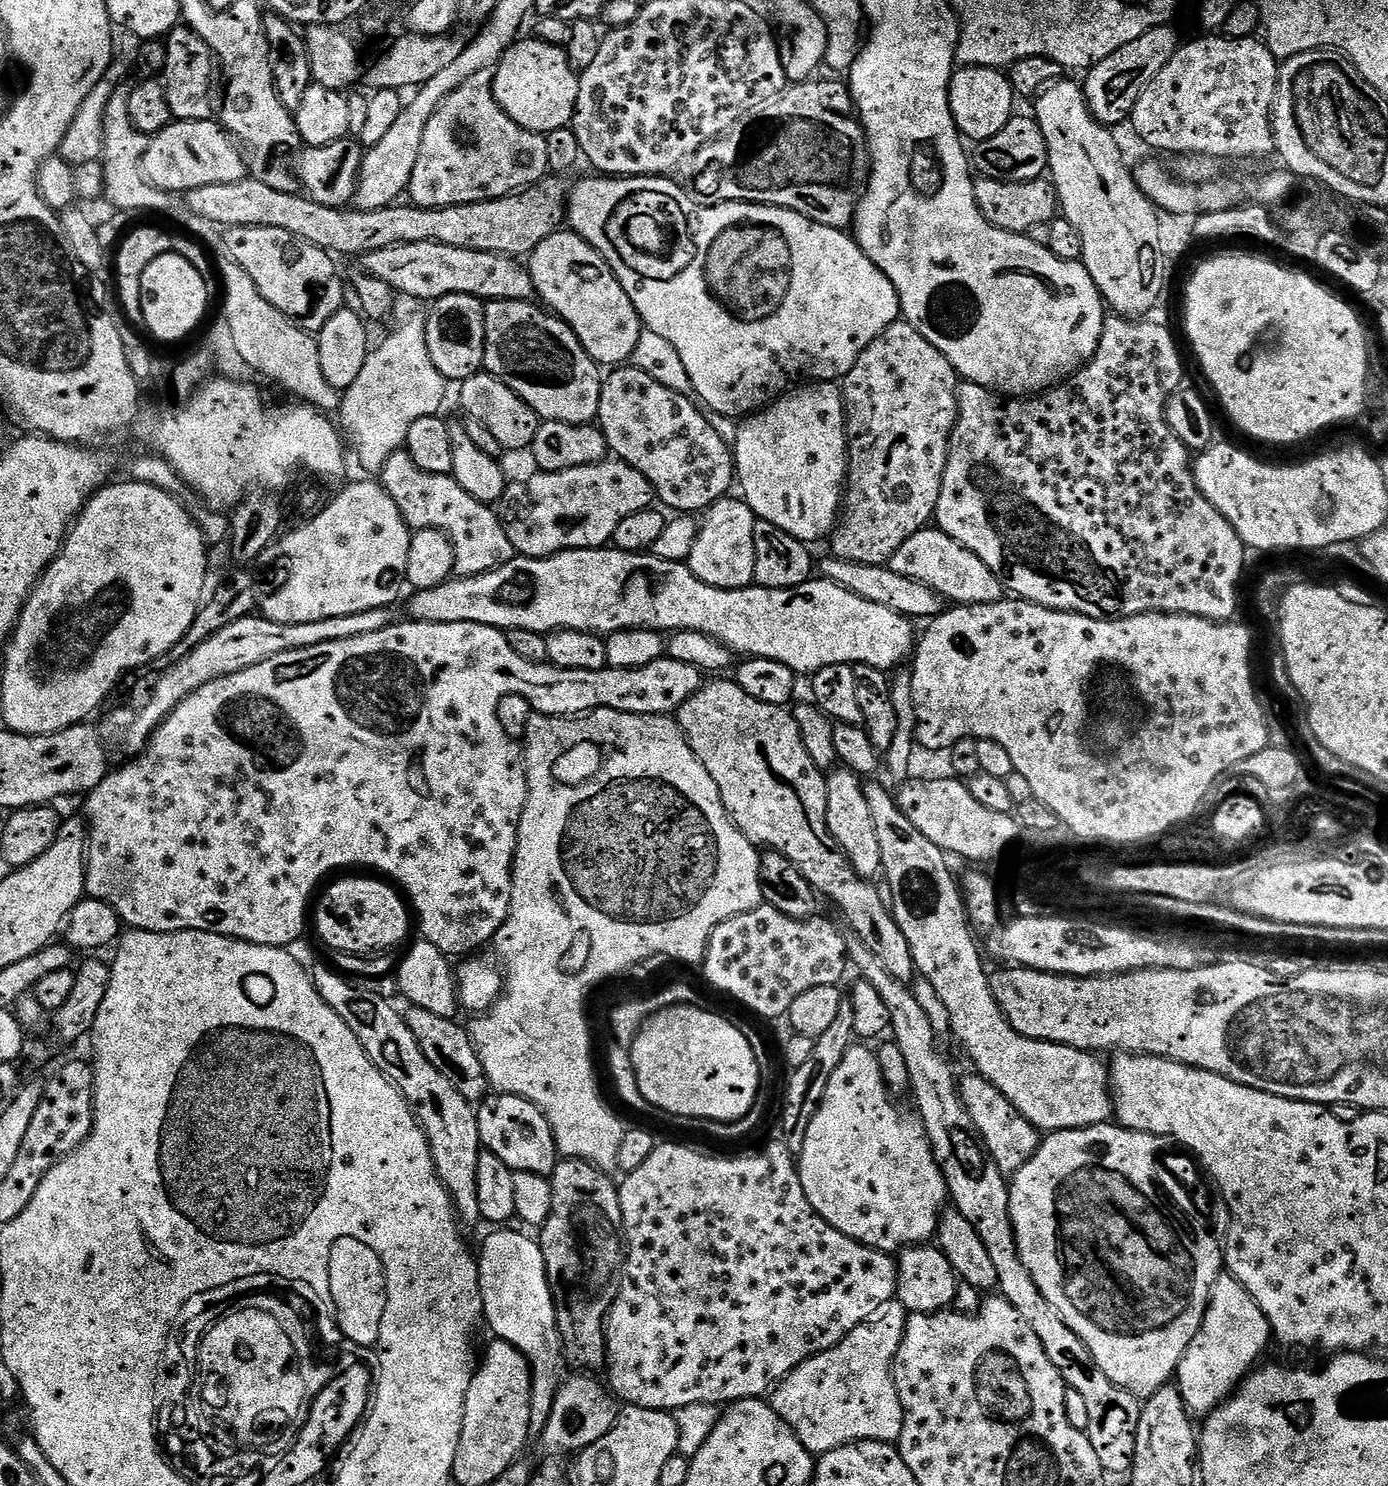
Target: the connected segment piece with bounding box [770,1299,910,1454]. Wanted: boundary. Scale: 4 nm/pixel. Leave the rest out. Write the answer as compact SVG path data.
M891 1300L883 1318L858 1325L830 1350L803 1360L772 1389L772 1409L794 1430L808 1452L823 1454L860 1440L899 1441L904 1411L892 1381L892 1363L909 1315L899 1300Z

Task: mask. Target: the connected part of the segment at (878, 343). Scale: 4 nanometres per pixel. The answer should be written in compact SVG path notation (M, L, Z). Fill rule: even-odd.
M906 322L891 324L885 332L878 334L866 350L854 362L852 369L842 381L842 395L844 398L844 419L846 421L846 431L848 433L848 479L846 481L846 491L842 497L842 515L831 533L832 540L831 555L838 560L849 560L859 564L883 564L887 565L892 559L894 550L906 542L914 534L918 534L922 529L929 527L930 521L935 517L936 507L938 506L938 494L942 490L942 478L946 470L946 458L948 457L948 440L952 437L952 427L956 424L958 414L958 377L954 366L943 356L937 348L930 346L914 326Z

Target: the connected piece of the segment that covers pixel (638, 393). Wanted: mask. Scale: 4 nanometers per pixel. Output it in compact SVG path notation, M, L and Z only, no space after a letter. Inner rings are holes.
M616 366L603 377L600 385L600 401L596 420L600 433L604 436L607 451L615 459L628 464L638 474L647 478L652 486L655 499L665 504L665 509L673 508L676 514L700 514L711 504L717 504L734 488L736 461L733 449L726 443L718 430L710 426L704 417L704 408L692 396L683 396L662 382L654 382L650 374L631 366Z

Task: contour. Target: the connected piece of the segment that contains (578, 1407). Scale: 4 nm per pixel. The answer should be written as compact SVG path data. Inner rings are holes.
M572 1374L563 1381L558 1390L558 1398L554 1398L554 1410L550 1410L550 1422L546 1422L544 1427L544 1435L542 1443L549 1448L549 1453L560 1454L556 1452L572 1452L571 1454L579 1454L586 1446L590 1446L594 1442L598 1442L598 1438L602 1438L616 1424L618 1415L618 1404L614 1399L611 1391L603 1383L600 1384L596 1380L591 1380L588 1374Z

